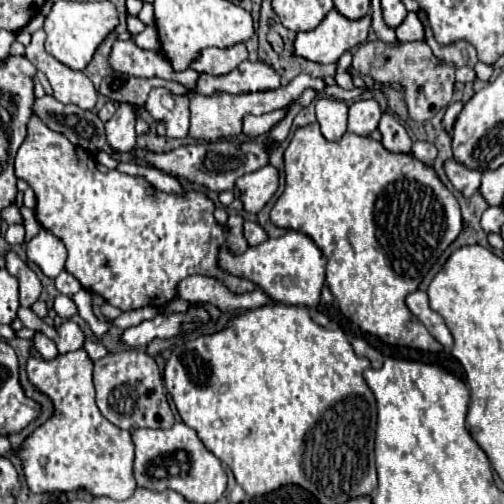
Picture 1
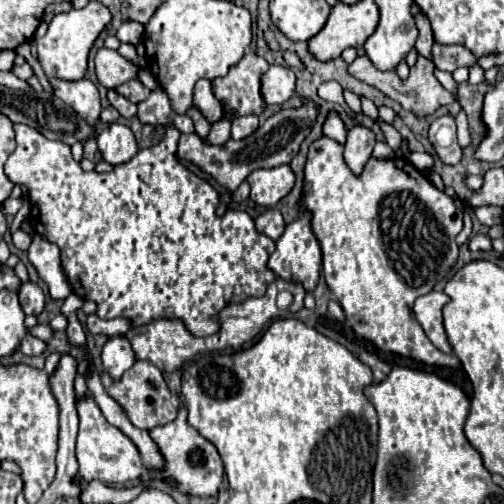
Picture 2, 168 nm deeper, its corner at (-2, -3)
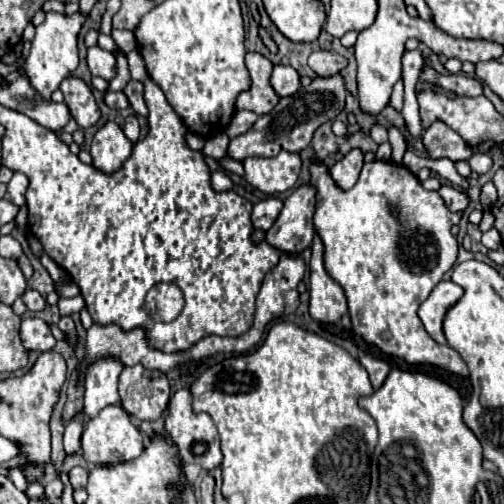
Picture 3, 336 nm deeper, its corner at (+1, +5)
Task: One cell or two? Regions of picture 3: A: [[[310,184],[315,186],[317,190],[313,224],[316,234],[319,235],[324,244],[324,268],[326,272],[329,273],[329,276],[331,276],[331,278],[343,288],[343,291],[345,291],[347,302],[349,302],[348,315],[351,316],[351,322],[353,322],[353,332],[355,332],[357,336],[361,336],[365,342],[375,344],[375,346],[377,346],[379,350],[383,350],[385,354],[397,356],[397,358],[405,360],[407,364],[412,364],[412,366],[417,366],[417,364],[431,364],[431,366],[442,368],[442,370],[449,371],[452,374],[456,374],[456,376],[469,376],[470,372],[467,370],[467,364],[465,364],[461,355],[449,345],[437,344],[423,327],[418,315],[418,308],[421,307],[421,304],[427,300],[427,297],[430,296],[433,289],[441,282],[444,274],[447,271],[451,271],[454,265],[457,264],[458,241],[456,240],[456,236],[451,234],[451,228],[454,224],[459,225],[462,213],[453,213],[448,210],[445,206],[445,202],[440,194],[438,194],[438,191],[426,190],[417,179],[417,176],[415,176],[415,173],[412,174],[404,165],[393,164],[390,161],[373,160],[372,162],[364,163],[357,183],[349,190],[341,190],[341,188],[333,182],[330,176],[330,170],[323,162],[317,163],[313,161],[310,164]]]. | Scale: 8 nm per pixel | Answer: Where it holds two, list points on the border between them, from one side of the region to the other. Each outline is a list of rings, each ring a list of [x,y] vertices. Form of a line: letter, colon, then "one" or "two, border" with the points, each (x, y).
A: one

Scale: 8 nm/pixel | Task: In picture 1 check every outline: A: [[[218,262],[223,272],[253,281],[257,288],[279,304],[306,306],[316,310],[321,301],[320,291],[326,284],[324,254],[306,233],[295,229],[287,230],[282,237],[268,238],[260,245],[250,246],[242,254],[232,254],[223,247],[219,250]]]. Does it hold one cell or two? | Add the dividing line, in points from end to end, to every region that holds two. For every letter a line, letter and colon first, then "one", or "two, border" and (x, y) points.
A: one

